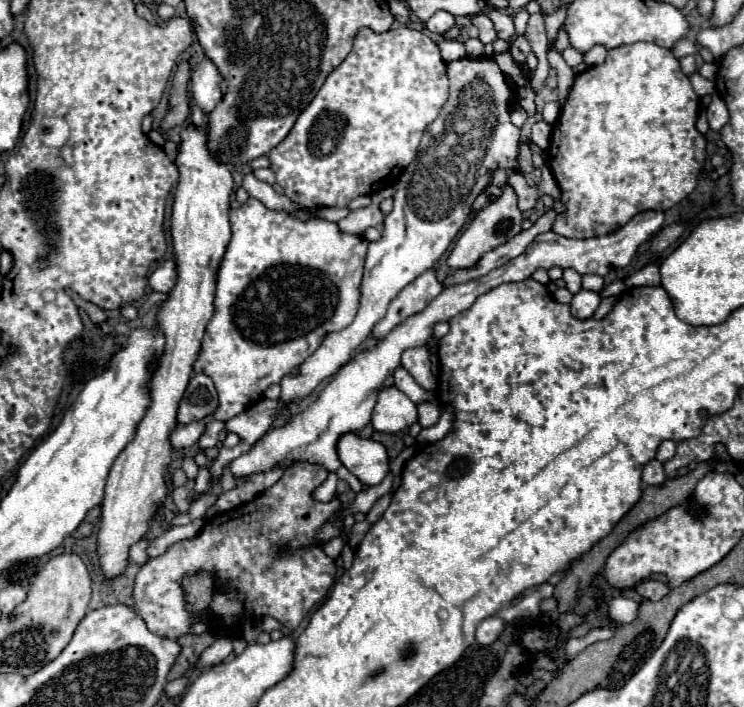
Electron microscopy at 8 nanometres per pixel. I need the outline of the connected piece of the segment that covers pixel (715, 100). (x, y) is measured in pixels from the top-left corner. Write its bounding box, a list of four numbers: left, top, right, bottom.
[706,95,728,131]

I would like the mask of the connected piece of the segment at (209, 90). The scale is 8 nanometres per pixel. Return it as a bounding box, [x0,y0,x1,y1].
[192,57,222,113]

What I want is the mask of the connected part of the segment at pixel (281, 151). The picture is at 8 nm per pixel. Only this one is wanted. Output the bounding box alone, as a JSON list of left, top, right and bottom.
[266,27,448,207]

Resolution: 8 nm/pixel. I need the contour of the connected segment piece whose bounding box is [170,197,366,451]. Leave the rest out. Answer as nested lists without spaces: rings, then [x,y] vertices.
[[[250,197],[242,207],[230,211],[230,223],[232,239],[216,273],[214,315],[206,325],[202,349],[194,361],[194,373],[202,371],[214,381],[218,409],[216,415],[208,415],[208,419],[202,419],[200,423],[176,425],[170,433],[170,445],[174,451],[192,447],[210,421],[228,421],[248,409],[252,401],[260,401],[262,393],[272,383],[280,383],[284,375],[294,373],[294,369],[318,349],[328,333],[348,327],[360,303],[366,239],[342,233],[338,225],[330,221],[300,221],[286,211],[272,211],[254,197]]]

